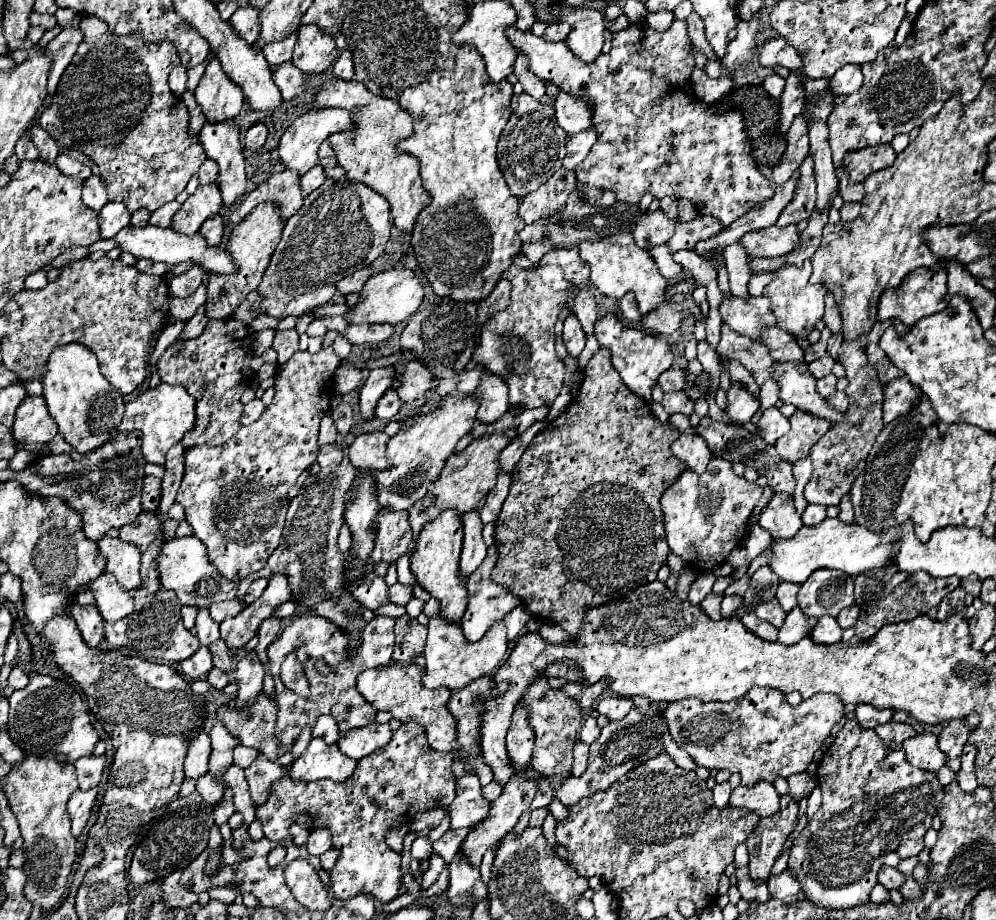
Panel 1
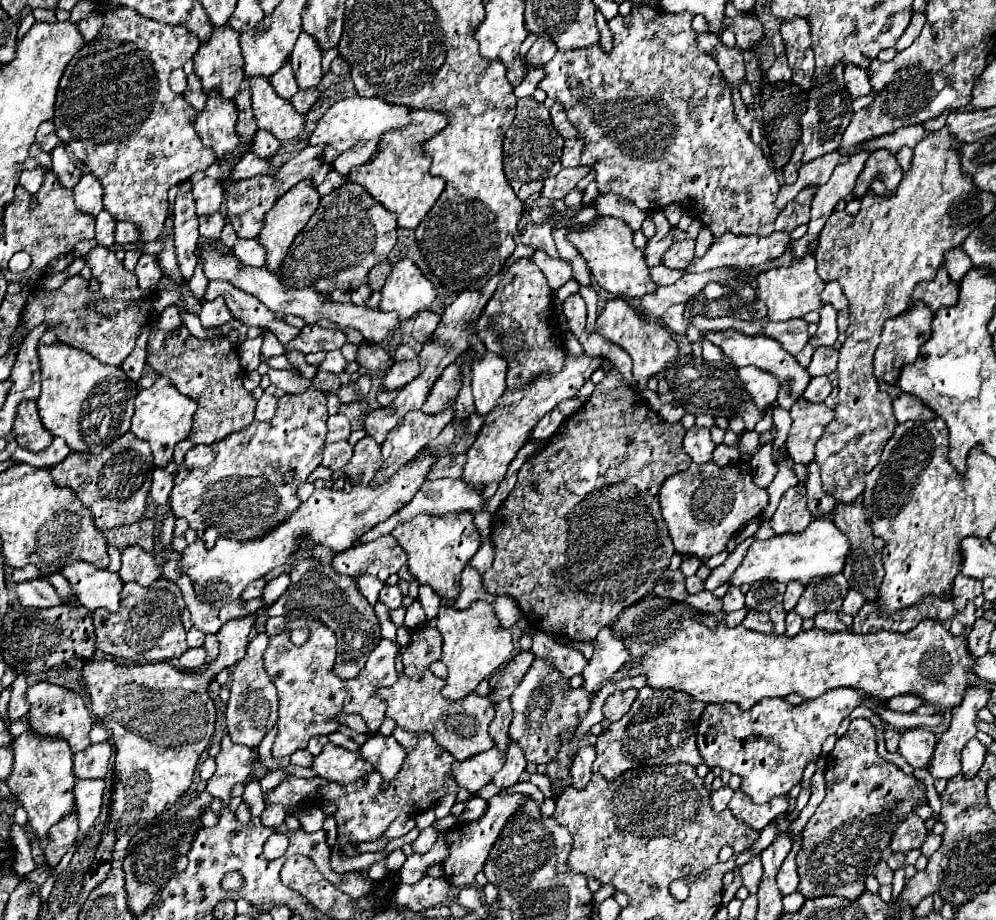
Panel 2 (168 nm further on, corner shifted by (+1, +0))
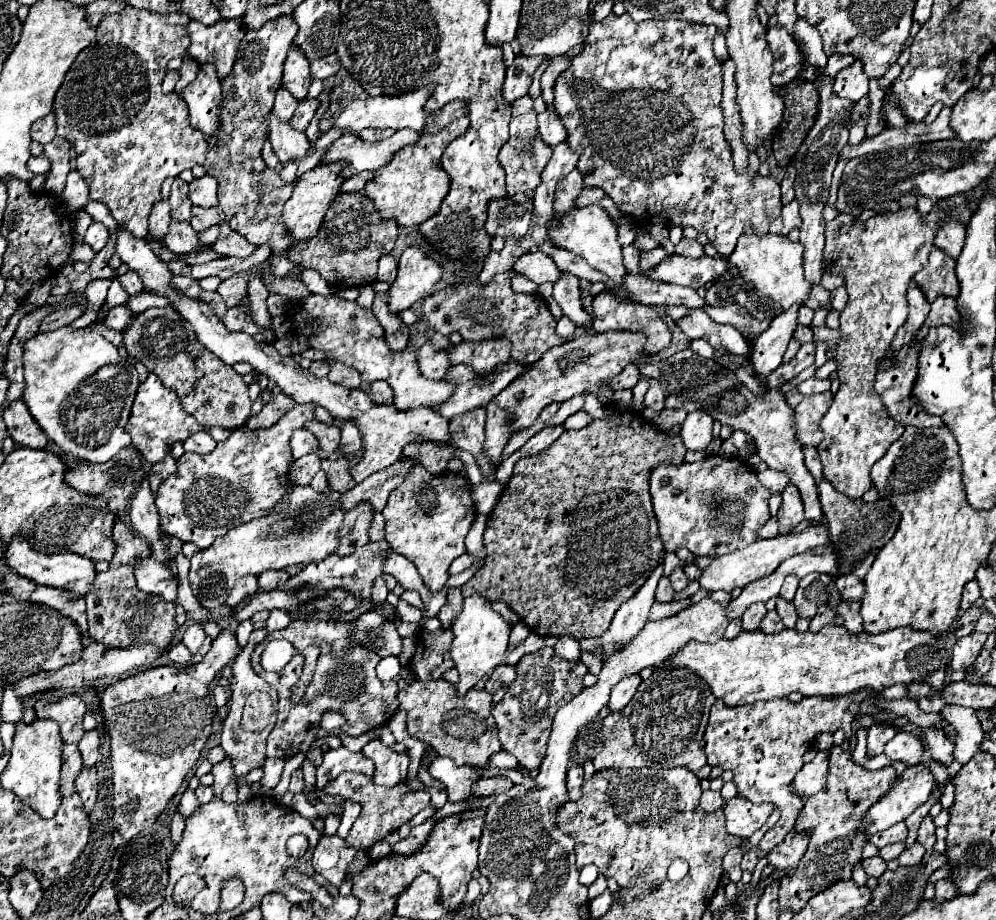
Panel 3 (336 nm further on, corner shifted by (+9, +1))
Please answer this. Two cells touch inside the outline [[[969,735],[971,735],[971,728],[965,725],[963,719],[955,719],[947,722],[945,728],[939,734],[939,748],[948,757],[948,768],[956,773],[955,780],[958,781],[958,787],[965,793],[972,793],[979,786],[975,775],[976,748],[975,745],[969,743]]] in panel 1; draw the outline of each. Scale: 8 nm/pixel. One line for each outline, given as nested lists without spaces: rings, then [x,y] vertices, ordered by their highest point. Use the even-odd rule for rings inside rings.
[[[963,719],[947,722],[943,731],[939,734],[939,748],[948,757],[947,765],[954,773],[961,768],[962,753],[969,743],[971,728],[965,725]]]
[[[966,743],[966,747],[962,753],[961,768],[956,773],[955,780],[958,781],[958,787],[965,793],[972,793],[976,790],[977,778],[975,775],[975,757],[976,748],[975,745]]]

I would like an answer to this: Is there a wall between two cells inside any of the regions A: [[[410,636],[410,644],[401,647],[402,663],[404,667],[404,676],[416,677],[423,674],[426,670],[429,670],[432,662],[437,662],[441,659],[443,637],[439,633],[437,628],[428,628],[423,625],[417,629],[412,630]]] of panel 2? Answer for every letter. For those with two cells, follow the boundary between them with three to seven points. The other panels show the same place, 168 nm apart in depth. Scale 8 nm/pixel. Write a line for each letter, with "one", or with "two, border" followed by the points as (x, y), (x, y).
A: one

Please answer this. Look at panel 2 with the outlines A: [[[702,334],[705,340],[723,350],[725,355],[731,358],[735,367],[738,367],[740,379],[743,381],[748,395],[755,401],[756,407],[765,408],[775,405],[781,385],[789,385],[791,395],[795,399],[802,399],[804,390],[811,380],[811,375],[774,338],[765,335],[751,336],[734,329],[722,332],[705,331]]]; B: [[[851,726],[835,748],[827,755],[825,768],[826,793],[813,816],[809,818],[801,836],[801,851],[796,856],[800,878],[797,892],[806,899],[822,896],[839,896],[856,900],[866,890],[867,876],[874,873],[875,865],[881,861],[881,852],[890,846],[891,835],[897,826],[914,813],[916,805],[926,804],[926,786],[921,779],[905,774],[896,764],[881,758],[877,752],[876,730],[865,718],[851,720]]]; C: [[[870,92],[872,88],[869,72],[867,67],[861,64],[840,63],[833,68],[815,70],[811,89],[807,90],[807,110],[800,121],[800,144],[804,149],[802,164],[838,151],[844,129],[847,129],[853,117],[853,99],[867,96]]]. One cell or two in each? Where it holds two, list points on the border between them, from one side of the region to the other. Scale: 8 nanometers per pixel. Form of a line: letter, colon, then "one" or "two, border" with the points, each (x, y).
A: two, border (738, 368), (751, 365), (768, 371), (775, 376), (780, 385)
B: one
C: two, border (845, 65), (843, 69), (844, 86), (852, 99)

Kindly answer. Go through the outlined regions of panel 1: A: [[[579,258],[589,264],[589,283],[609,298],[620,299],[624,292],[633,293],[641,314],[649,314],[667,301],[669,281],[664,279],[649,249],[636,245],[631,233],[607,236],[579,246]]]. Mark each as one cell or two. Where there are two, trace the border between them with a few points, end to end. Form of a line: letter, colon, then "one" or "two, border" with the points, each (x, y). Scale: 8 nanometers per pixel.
A: one

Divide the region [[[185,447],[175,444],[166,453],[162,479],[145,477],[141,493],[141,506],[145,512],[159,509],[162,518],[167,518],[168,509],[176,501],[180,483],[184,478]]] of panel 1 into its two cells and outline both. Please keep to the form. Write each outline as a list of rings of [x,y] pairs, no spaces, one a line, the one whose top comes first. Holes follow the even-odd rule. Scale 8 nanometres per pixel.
[[[182,443],[175,444],[166,453],[164,474],[161,479],[161,499],[159,510],[162,518],[167,518],[168,509],[176,501],[180,483],[184,478],[185,447]]]
[[[145,477],[141,493],[141,506],[145,512],[155,513],[161,499],[161,479]]]

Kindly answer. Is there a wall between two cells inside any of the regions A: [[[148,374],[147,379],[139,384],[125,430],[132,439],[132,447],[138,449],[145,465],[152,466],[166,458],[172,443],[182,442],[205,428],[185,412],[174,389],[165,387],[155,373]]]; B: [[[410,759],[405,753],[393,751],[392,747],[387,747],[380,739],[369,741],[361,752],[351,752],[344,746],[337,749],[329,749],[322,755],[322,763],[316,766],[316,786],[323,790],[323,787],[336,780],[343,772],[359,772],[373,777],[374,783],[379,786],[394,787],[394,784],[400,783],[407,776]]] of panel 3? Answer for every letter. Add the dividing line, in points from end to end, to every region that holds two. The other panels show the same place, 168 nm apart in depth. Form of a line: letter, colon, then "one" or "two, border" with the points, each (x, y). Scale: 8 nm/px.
A: one
B: two, border (360, 752), (371, 760), (374, 766), (372, 775)

